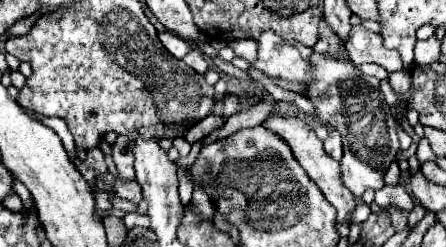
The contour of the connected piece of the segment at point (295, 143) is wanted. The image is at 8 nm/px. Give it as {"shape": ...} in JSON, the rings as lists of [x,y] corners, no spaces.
{"shape":[[[274,115],[274,117],[268,117],[264,121],[264,125],[268,129],[272,129],[274,133],[278,133],[292,149],[296,161],[302,165],[302,169],[308,173],[308,177],[320,187],[320,191],[324,193],[324,197],[334,205],[336,209],[336,223],[344,223],[344,225],[352,225],[352,217],[354,217],[354,207],[356,207],[356,201],[352,197],[352,193],[342,185],[340,181],[340,165],[338,161],[332,161],[332,157],[328,157],[322,149],[322,141],[314,135],[312,127],[308,127],[302,119],[298,117],[282,117],[282,115]]]}

